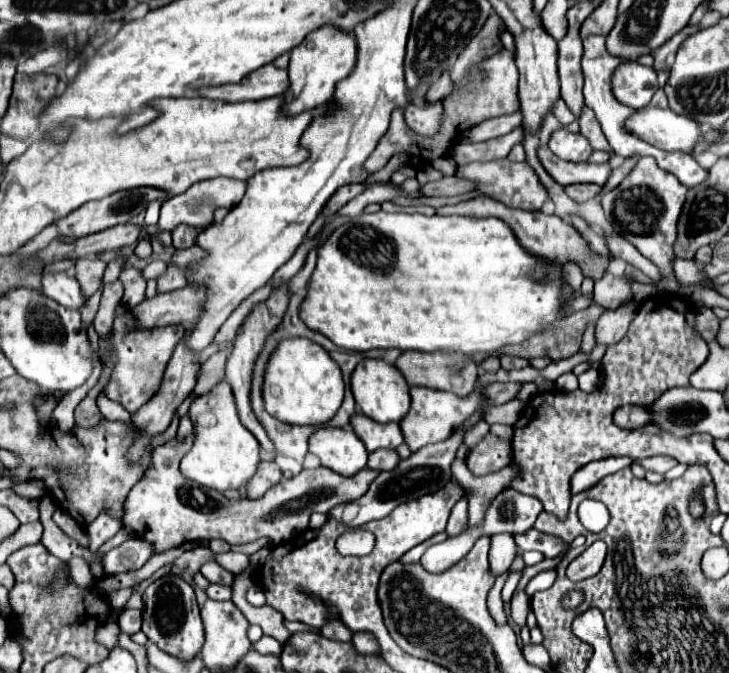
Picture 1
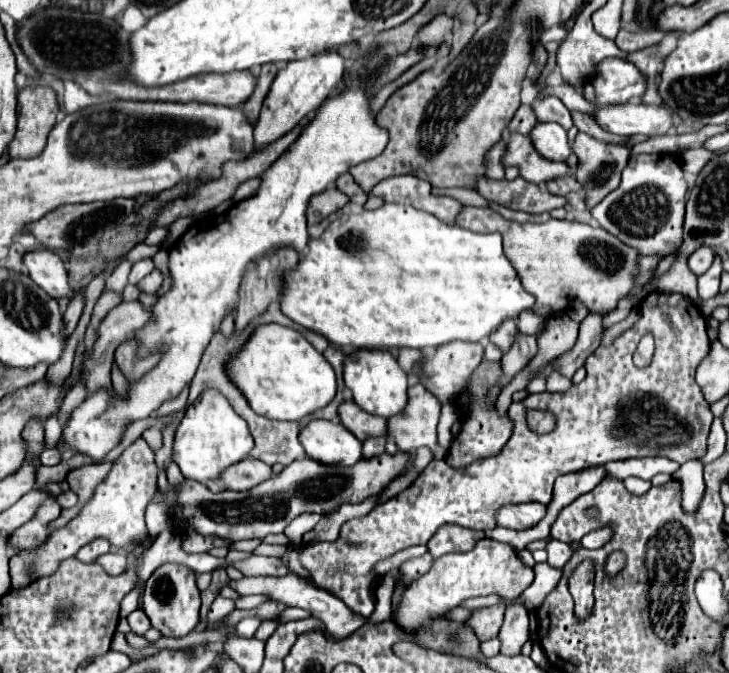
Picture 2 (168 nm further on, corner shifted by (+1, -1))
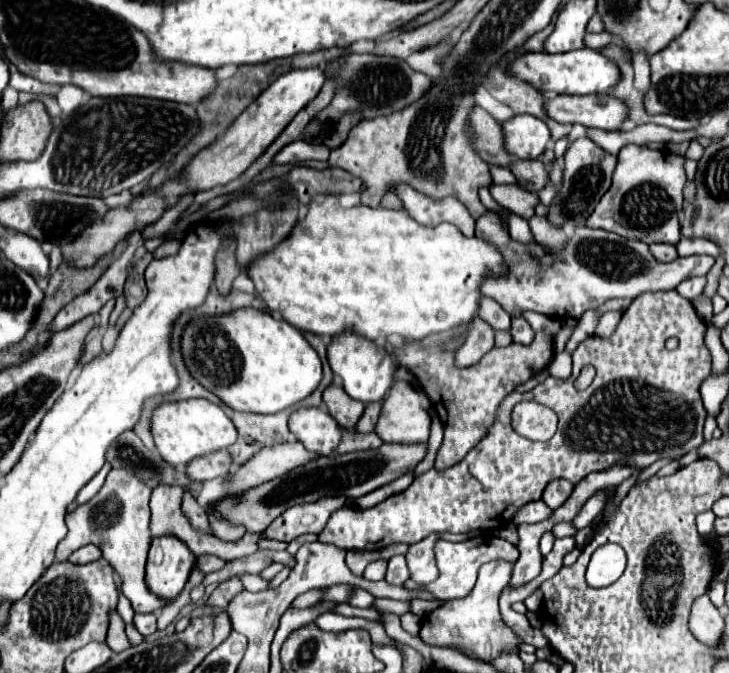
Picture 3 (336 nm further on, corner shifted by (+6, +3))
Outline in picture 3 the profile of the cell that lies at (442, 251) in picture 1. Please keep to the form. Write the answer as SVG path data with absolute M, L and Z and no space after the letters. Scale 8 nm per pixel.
M326 196L324 202L310 202L308 214L292 228L292 234L274 250L252 260L246 274L268 308L280 312L294 328L318 336L354 330L375 342L379 338L388 340L390 334L422 340L452 326L468 324L478 310L480 282L504 270L502 256L490 242L476 236L464 238L452 224L426 228L406 210L370 208L364 204L342 208L338 202L332 202L332 196Z

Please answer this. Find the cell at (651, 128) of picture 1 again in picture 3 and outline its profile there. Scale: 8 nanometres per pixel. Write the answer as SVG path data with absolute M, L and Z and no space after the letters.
M608 94L550 96L544 100L544 110L548 118L560 124L582 124L602 130L618 130L628 116L626 104Z

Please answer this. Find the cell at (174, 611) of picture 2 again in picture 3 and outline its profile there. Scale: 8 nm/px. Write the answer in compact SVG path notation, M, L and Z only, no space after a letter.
M176 536L152 538L148 564L146 564L146 584L148 588L172 602L184 588L196 556L184 542Z

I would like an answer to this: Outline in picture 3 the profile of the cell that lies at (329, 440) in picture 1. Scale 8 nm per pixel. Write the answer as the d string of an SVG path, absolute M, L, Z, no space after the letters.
M322 406L294 410L288 428L308 450L322 456L332 456L334 448L340 444L340 426Z

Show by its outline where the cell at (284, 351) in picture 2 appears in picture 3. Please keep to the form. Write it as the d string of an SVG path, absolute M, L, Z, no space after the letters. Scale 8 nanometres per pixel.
M256 308L192 318L180 336L180 352L192 378L238 412L276 414L304 400L322 380L320 358L302 332Z

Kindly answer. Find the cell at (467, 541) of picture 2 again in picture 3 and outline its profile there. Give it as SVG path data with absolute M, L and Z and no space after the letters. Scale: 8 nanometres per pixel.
M430 534L428 538L412 544L406 554L410 578L418 586L426 586L438 578L438 568L436 568L436 560L434 560L434 550L432 550L436 540L438 540L438 536Z

